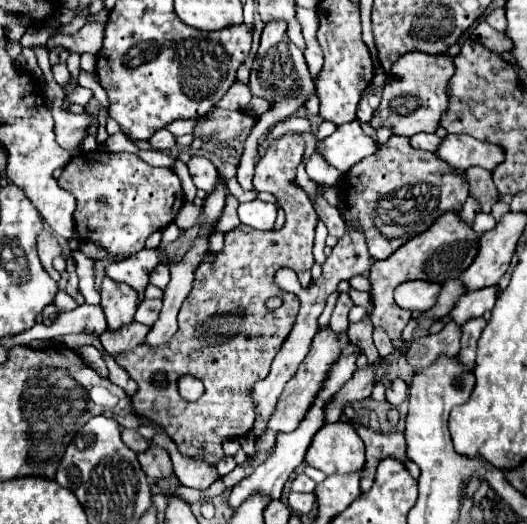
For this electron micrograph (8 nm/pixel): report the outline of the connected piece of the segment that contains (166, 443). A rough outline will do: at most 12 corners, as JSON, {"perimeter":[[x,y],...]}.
{"perimeter":[[166,434],[152,444],[164,446],[174,460],[180,484],[207,489],[220,475],[215,465],[183,456]]}

